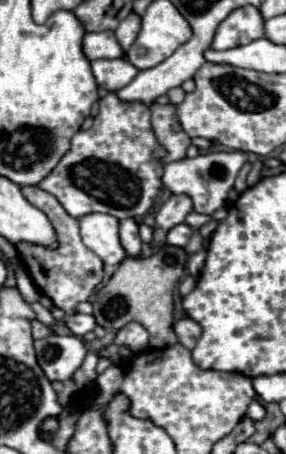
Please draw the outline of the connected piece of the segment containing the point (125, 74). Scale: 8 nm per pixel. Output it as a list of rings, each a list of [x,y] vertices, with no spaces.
[[[118,57],[118,59],[92,61],[92,73],[100,89],[118,91],[136,77],[138,69],[132,63],[128,63],[124,57]]]

